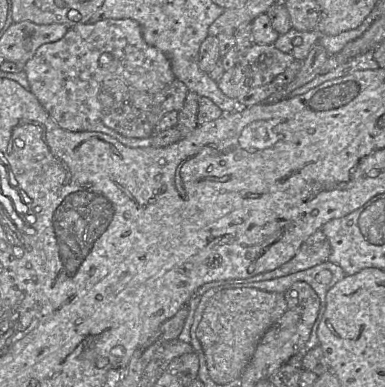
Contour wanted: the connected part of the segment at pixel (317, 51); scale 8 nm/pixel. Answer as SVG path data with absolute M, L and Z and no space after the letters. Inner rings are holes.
M316 43L309 51L306 59L303 60L302 67L296 77L287 85L272 94L263 103L275 103L286 98L297 88L305 85L320 74L320 69L326 62L329 54L326 49L319 43Z

